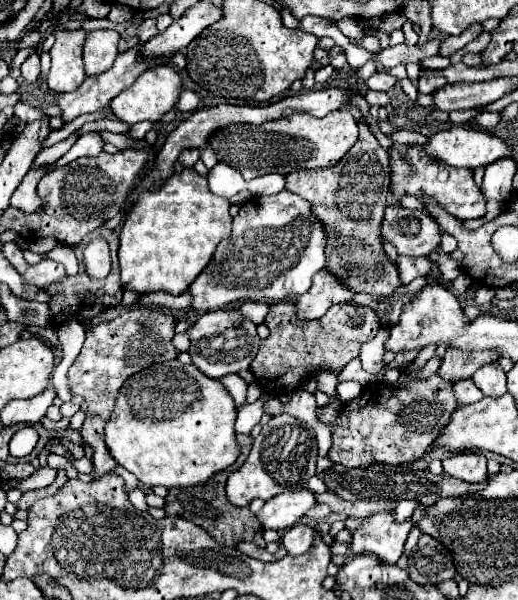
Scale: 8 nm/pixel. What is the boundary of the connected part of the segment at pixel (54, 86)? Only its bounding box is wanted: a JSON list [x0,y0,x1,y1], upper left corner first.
[47,31,87,93]

